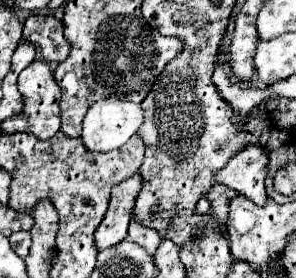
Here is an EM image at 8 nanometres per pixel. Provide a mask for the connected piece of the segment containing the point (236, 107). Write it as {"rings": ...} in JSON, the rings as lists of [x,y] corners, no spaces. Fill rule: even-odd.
{"rings":[[[224,59],[216,63],[214,75],[212,75],[212,83],[216,85],[220,97],[230,105],[230,109],[238,115],[232,117],[234,125],[244,125],[248,123],[248,117],[252,113],[252,109],[256,109],[260,105],[260,101],[268,99],[266,89],[250,89],[248,85],[242,83],[232,83],[230,75],[226,73]]]}

